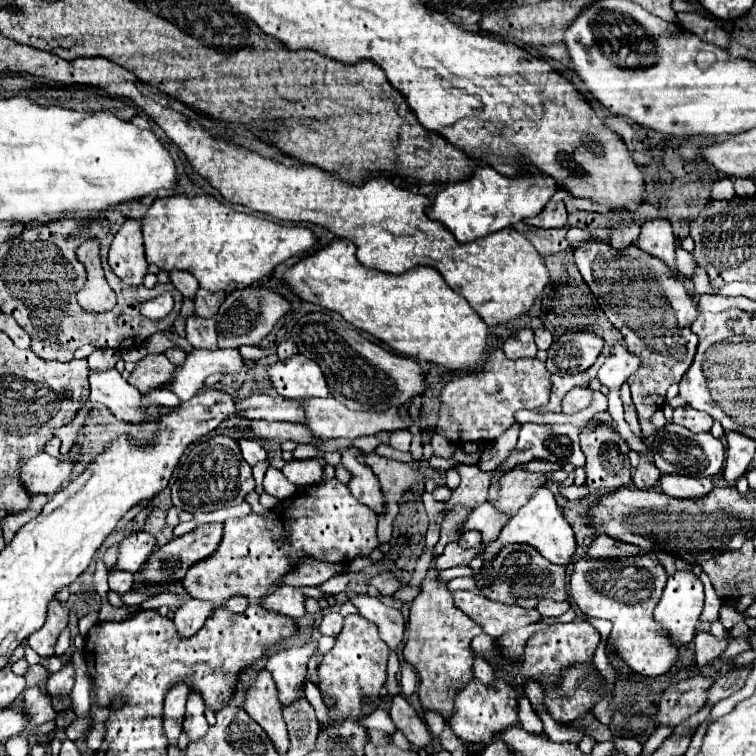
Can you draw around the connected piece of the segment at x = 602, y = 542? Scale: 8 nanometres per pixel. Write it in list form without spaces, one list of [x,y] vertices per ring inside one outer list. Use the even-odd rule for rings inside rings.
[[[599,535],[593,539],[593,543],[587,549],[587,555],[593,559],[615,559],[615,557],[629,557],[629,555],[645,555],[647,551],[639,549],[637,545],[621,543],[617,539],[611,539],[607,535]]]

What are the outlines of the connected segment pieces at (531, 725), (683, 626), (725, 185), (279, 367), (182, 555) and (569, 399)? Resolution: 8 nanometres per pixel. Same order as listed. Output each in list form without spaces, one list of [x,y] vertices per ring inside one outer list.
[[[527,697],[519,699],[519,717],[521,717],[521,723],[523,723],[525,731],[529,731],[531,735],[545,735],[543,723],[537,717],[537,713],[533,711],[533,707],[531,707],[531,703],[529,703]]]
[[[691,571],[669,575],[667,587],[655,607],[655,621],[661,623],[677,645],[693,641],[699,615],[703,611],[703,583]]]
[[[723,177],[723,179],[719,179],[719,181],[713,183],[713,189],[711,189],[711,193],[709,193],[709,199],[711,199],[711,201],[713,201],[713,199],[729,201],[733,195],[735,195],[735,191],[733,191],[733,181],[727,179],[727,177]]]
[[[301,353],[269,365],[267,381],[285,399],[311,399],[329,395],[329,387],[319,365]]]
[[[207,523],[207,525],[199,525],[195,531],[183,537],[175,537],[173,541],[155,549],[149,555],[145,567],[141,567],[141,571],[137,571],[137,575],[133,577],[135,585],[163,585],[163,583],[181,581],[193,563],[199,563],[201,559],[209,559],[209,555],[217,551],[217,543],[221,543],[221,535],[223,535],[223,523]]]
[[[589,387],[571,389],[569,395],[565,395],[565,399],[563,399],[563,413],[577,413],[577,411],[581,411],[581,409],[591,405],[591,399],[593,399],[593,391]]]

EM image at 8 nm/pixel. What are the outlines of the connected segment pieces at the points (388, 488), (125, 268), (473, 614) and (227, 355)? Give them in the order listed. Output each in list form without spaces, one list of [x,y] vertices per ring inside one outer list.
[[[363,453],[361,461],[371,467],[371,471],[377,475],[377,479],[381,481],[381,489],[387,501],[387,509],[385,515],[379,517],[379,541],[387,543],[391,539],[391,523],[399,513],[399,505],[397,499],[401,499],[401,495],[417,481],[421,479],[433,479],[437,485],[445,483],[447,471],[437,471],[433,469],[427,461],[413,461],[413,463],[401,463],[395,459],[385,459],[379,457],[377,453]]]
[[[127,219],[113,237],[109,249],[109,265],[113,273],[127,285],[141,285],[147,275],[147,261],[143,255],[141,221]]]
[[[455,591],[455,605],[475,623],[479,623],[493,639],[499,639],[509,629],[519,629],[527,623],[539,621],[537,609],[527,611],[517,605],[503,605],[487,597],[479,597],[471,591]]]
[[[195,349],[191,355],[187,355],[185,365],[175,369],[175,381],[167,385],[167,389],[179,395],[181,401],[189,401],[203,387],[203,381],[209,375],[237,375],[241,369],[243,357],[235,349]]]

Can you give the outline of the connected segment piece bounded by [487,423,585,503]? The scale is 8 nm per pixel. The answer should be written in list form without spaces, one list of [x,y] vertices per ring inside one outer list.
[[[525,423],[521,425],[521,433],[519,433],[519,441],[515,445],[515,449],[511,451],[511,455],[497,467],[499,475],[495,473],[491,479],[491,487],[489,487],[489,495],[487,501],[495,503],[497,495],[499,495],[499,479],[503,473],[507,473],[509,469],[513,469],[515,465],[521,463],[529,463],[535,459],[535,455],[543,455],[545,461],[553,461],[553,463],[571,463],[573,467],[583,467],[585,465],[585,455],[579,449],[579,429],[575,425],[537,425],[537,423]]]

